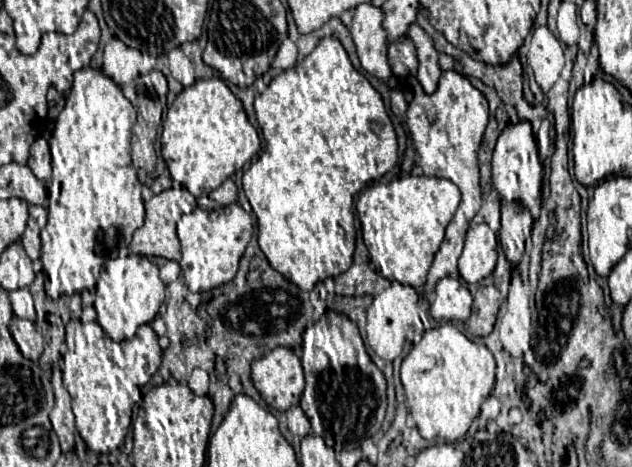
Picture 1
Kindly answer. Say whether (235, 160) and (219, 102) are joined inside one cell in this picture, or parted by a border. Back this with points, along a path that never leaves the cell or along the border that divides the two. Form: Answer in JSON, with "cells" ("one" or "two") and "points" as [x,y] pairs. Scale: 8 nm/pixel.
{"cells":"one","points":[[226,141],[218,121]]}

